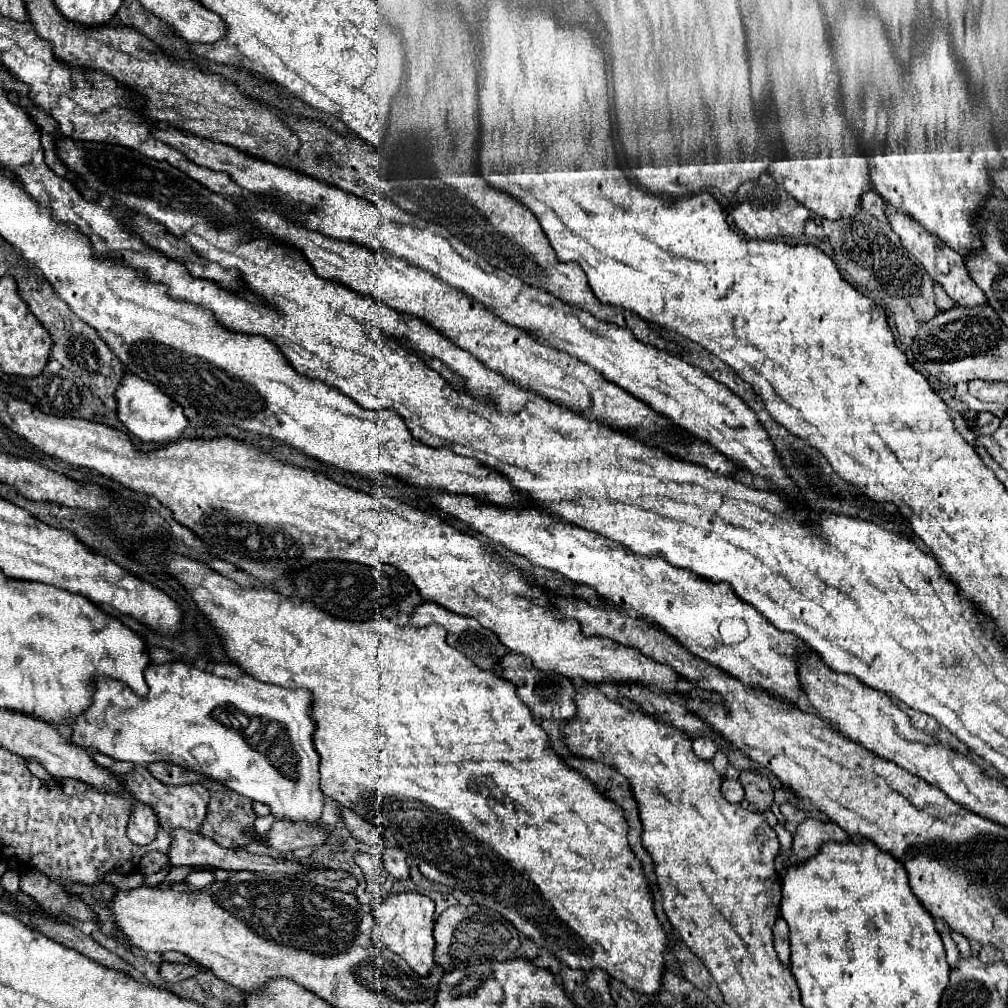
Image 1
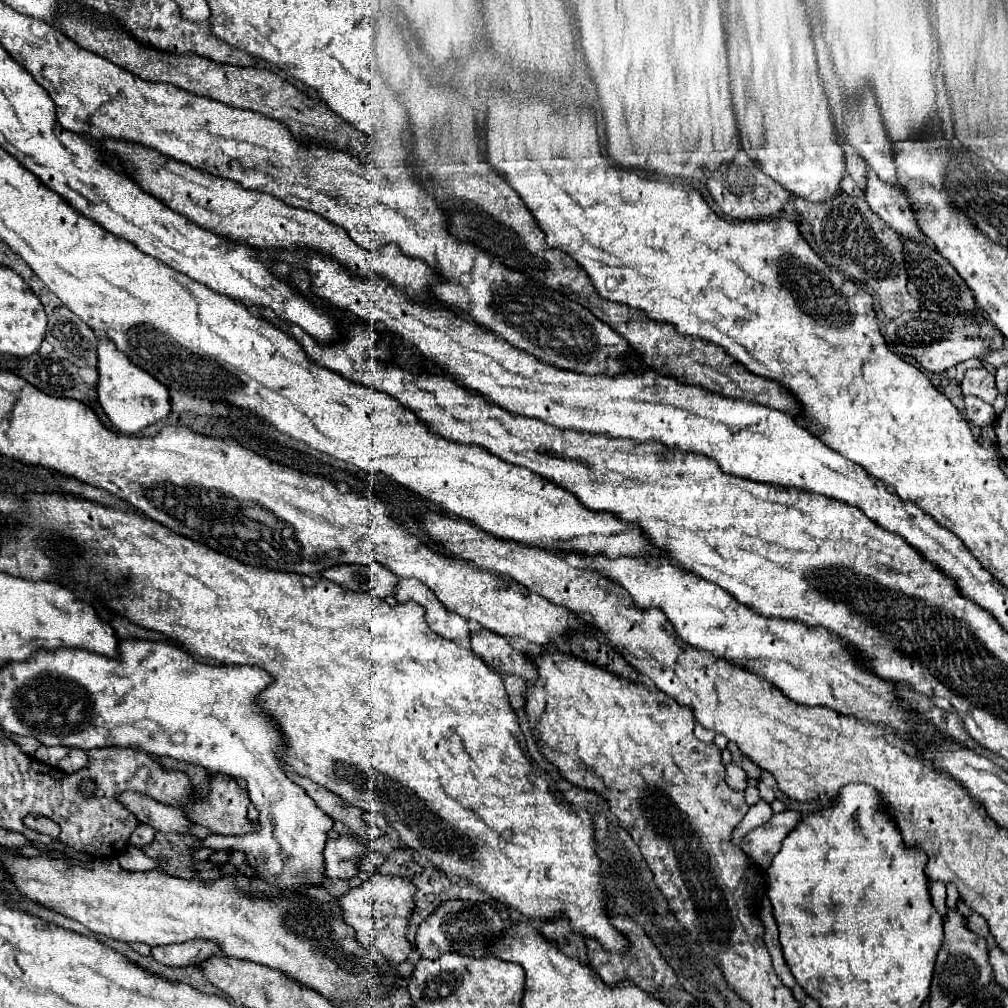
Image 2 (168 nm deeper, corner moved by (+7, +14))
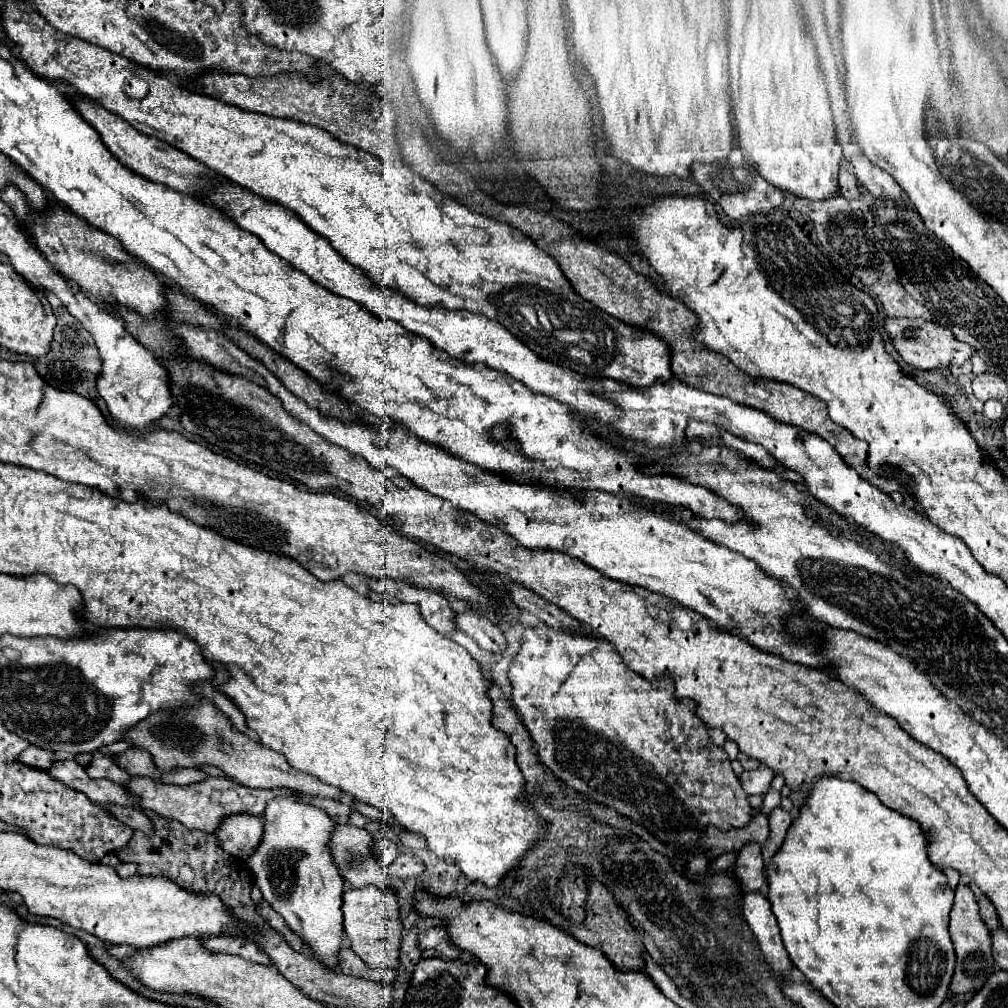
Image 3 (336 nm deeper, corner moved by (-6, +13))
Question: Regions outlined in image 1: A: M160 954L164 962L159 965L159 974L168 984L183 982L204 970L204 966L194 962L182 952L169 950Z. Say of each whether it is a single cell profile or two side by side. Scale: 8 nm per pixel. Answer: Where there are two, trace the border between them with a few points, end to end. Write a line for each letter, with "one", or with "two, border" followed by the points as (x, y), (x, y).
A: two, border (164, 961), (193, 963), (201, 970)

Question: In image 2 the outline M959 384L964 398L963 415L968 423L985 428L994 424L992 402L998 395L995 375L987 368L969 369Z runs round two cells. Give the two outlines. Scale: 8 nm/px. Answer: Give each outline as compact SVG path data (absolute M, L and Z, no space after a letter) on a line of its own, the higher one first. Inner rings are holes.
M987 368L969 369L959 384L964 396L975 396L984 402L992 403L998 395L995 375Z
M964 396L964 411L963 415L966 417L968 423L978 426L979 428L985 428L985 426L991 426L994 424L995 410L992 403L984 402L975 396Z

